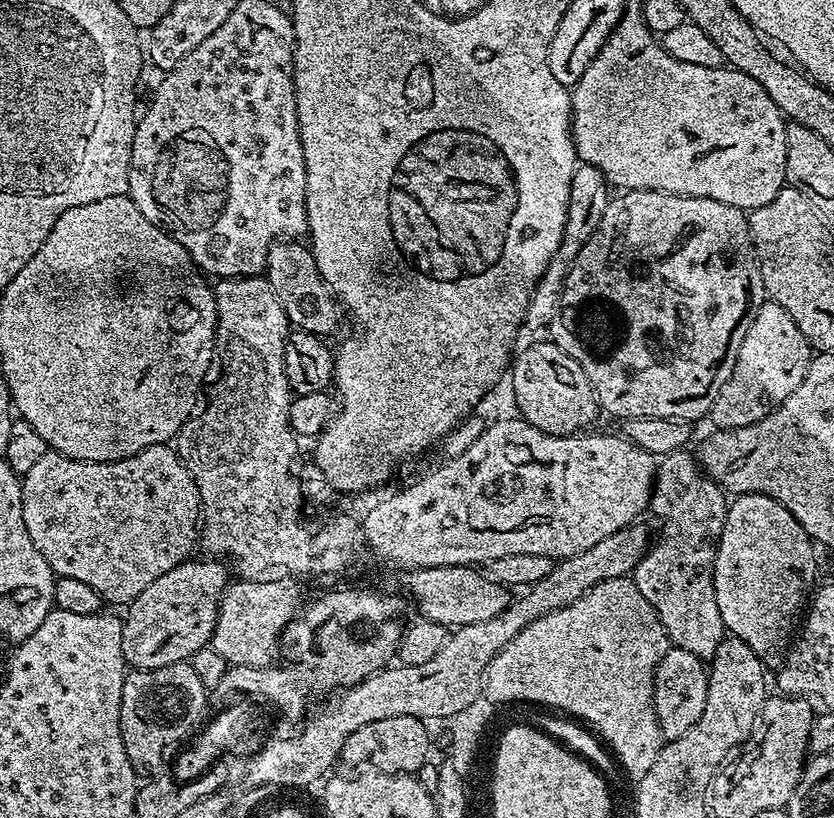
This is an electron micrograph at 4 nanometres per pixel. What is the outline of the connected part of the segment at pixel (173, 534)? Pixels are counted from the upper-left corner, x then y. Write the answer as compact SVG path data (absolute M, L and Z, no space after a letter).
M155 444L144 448L130 458L111 460L110 462L71 460L61 452L50 450L46 454L42 454L41 460L22 478L22 518L26 518L26 530L30 533L30 542L34 542L34 546L38 546L38 554L42 554L42 558L46 558L46 562L57 577L79 578L81 582L86 582L86 586L94 586L94 590L98 590L101 601L108 603L109 600L112 604L127 606L134 598L138 598L138 594L142 594L142 590L146 590L146 586L150 586L150 582L154 582L154 578L162 578L162 574L166 574L166 570L174 570L174 566L184 563L193 555L192 539L195 536L197 539L198 529L202 524L202 501L194 478L180 461L175 447L168 444Z

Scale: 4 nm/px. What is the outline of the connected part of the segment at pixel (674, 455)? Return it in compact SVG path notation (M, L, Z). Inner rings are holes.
M688 450L671 452L659 461L650 512L660 519L660 537L657 540L655 537L648 553L630 573L630 578L638 586L642 598L646 598L658 614L669 641L675 647L690 650L700 660L708 662L726 635L722 614L718 610L718 598L714 594L714 562L730 500L724 489L719 488L710 477L704 475L697 457L693 453L691 456L690 453Z

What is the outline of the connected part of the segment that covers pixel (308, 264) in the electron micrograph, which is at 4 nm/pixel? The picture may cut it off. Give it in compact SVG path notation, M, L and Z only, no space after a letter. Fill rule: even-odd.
M273 242L266 258L266 279L274 290L274 298L282 302L289 325L301 332L312 332L321 338L328 335L340 324L342 308L331 288L322 278L318 264L314 262L311 247L304 242Z

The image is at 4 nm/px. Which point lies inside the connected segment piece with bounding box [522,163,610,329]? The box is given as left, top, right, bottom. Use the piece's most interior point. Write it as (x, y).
(589, 196)

